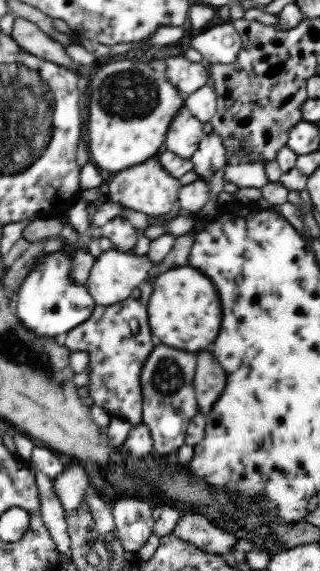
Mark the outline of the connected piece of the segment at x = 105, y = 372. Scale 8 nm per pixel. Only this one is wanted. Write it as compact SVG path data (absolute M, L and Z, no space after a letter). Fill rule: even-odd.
M148 275L141 283L141 299L136 300L132 296L123 299L114 305L100 306L96 305L90 319L80 323L66 333L65 345L73 351L88 351L90 357L90 397L94 399L94 404L104 408L111 418L126 420L132 424L138 424L143 421L143 396L141 389L141 371L149 358L150 353L157 345L152 335L148 317L148 302L153 292L155 279L158 275Z

